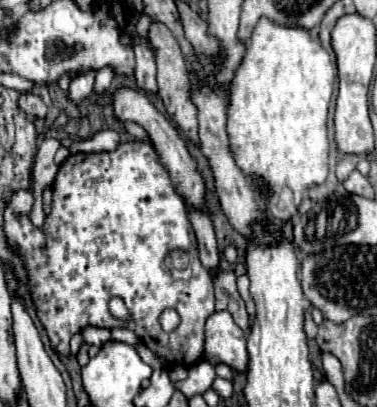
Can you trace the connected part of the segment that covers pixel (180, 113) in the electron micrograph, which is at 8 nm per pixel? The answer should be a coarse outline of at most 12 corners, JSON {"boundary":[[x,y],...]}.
{"boundary":[[151,22],[157,86],[167,114],[197,142],[197,108],[177,38]]}

